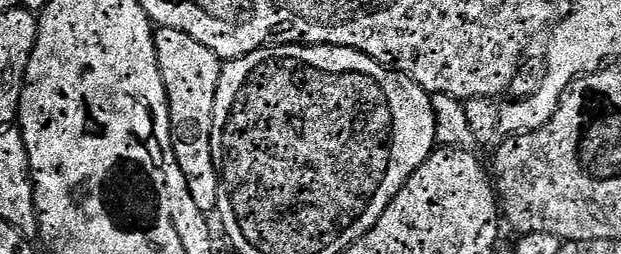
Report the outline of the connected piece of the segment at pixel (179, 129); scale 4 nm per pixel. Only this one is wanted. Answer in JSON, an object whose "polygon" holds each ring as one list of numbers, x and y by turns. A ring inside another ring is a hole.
{"polygon":[[159,28,155,32,155,53,167,91,167,105,171,111,171,145,177,166,181,166,181,174,185,174,185,182,189,186,193,202,197,202,197,210,204,214,214,213,219,207,221,172,217,167,216,153,215,156,211,153,211,135,215,132,215,99,219,96,219,75,222,74,224,65,219,56,213,54,213,50,201,46,197,38,189,38,189,34,172,28]]}

